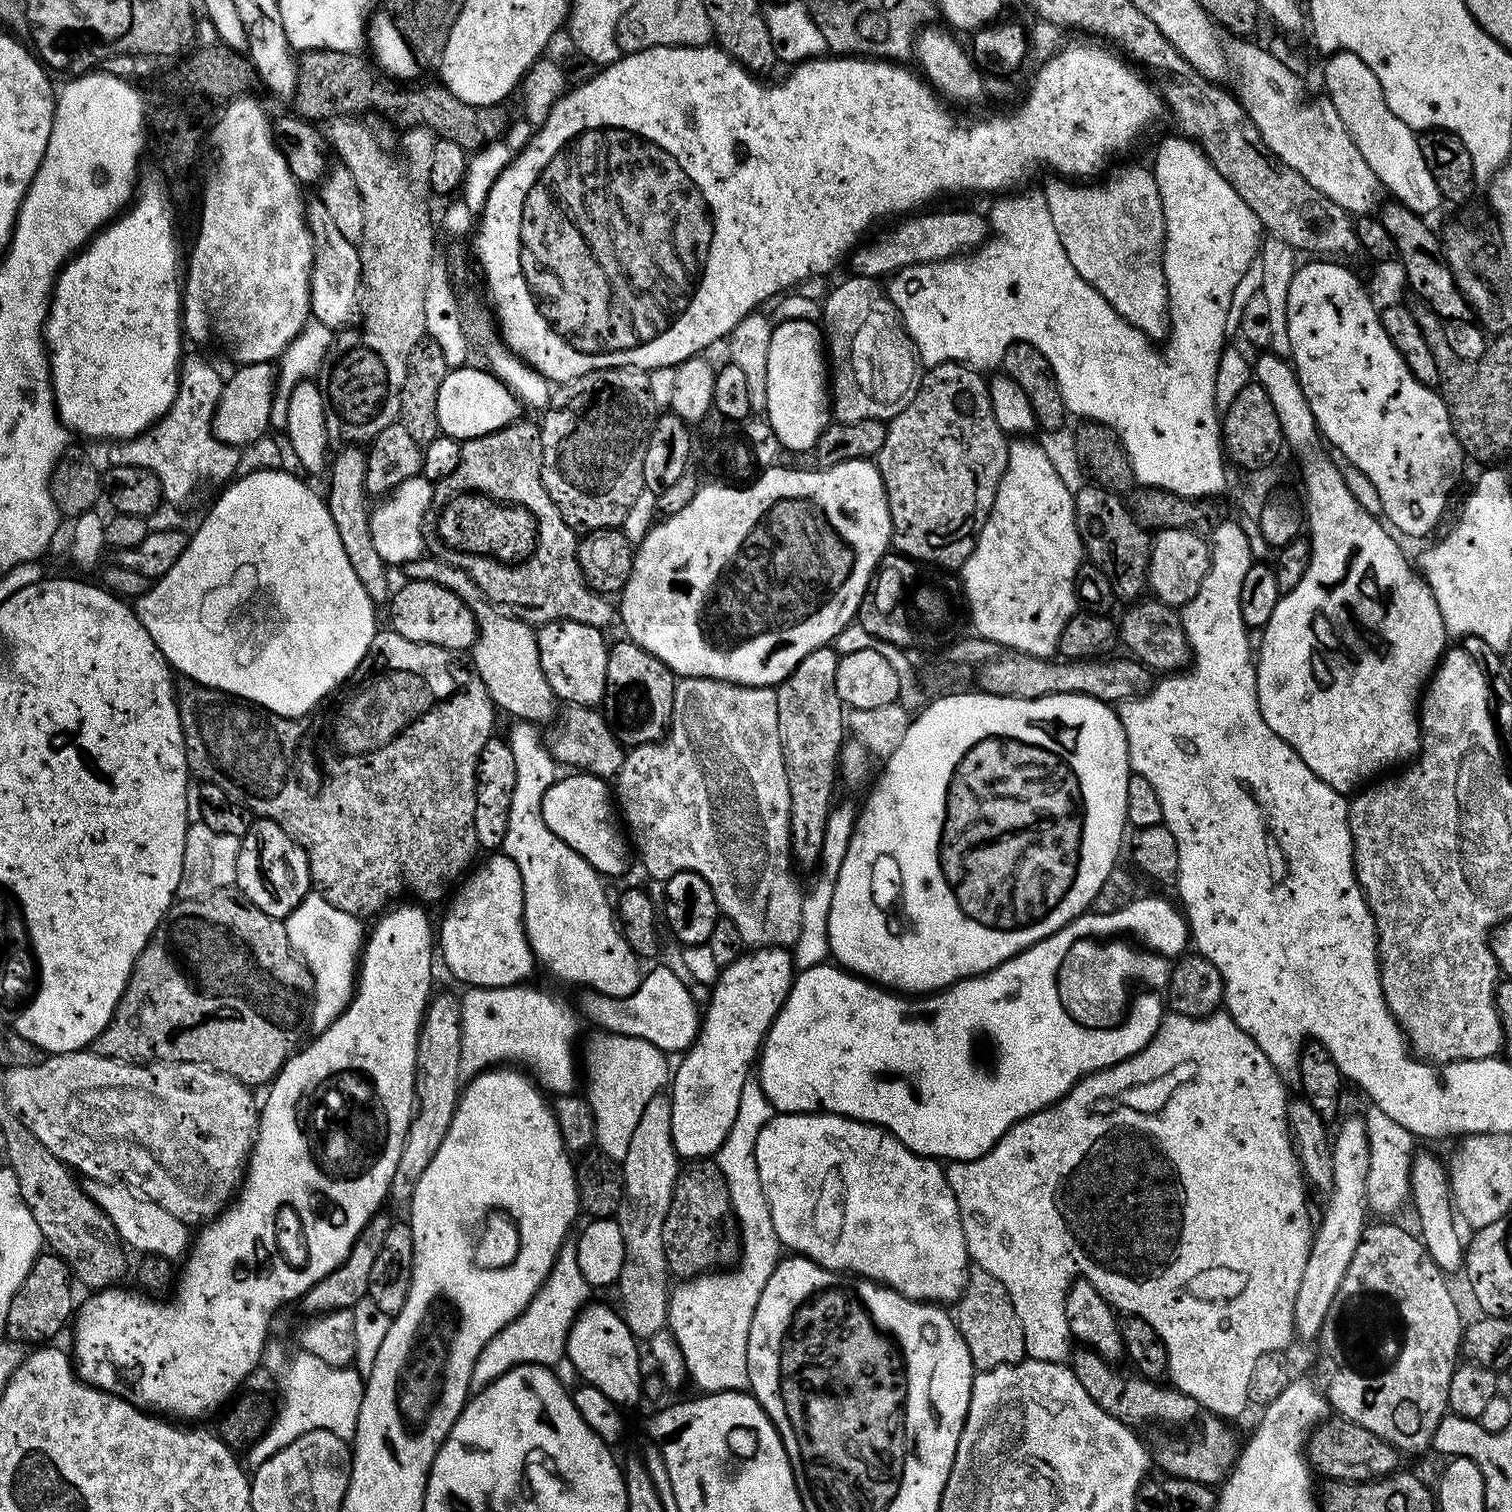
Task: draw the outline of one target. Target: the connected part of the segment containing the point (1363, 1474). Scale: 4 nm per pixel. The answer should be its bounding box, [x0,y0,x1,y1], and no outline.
[1306,1414,1402,1484]

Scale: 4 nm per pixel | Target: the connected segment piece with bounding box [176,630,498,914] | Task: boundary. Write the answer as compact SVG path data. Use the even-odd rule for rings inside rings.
M391 630L377 631L370 650L351 675L354 678L360 678L360 676L364 678L370 674L368 682L358 682L360 690L356 694L358 696L356 702L342 712L338 712L336 706L326 706L326 710L318 714L316 724L310 726L310 734L306 734L308 738L306 740L288 740L286 756L278 758L276 762L274 762L274 738L270 732L270 720L260 720L254 714L254 706L251 703L244 703L244 714L240 714L238 726L234 728L236 732L232 732L228 726L228 704L233 697L229 693L196 684L193 680L181 679L176 692L176 705L184 735L184 749L188 759L189 773L195 779L197 776L197 781L222 786L222 790L226 790L226 794L230 794L230 798L234 802L238 802L243 808L248 809L253 817L273 820L275 824L282 826L282 830L286 830L286 834L290 834L290 838L294 838L294 842L298 842L298 846L302 846L302 850L306 850L312 888L324 896L326 902L330 902L330 906L338 906L338 910L346 910L353 914L376 911L379 913L385 907L383 904L391 896L398 895L399 892L413 892L418 899L425 900L425 902L420 901L425 905L432 904L435 900L442 899L441 901L443 901L449 895L448 887L452 883L455 885L469 871L468 863L475 858L476 852L478 853L474 834L476 767L480 761L482 746L486 746L486 742L493 739L492 727L496 724L496 716L498 717L497 709L492 703L486 686L476 677L475 671L465 661L464 665L460 659L461 657L457 653L448 648L430 646L422 642L410 642L410 638L402 638L402 634Z

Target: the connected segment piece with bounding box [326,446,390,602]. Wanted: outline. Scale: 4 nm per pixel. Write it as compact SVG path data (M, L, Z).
M344 446L337 452L340 453L337 456L335 453L331 457L330 471L327 473L329 476L326 503L330 510L330 518L334 518L334 526L338 526L338 538L342 538L342 550L346 550L346 558L350 558L350 566L354 566L354 574L358 574L358 582L362 582L366 594L370 594L374 602L387 601L390 596L390 587L388 588L390 568L374 547L374 534L370 530L370 497L364 488L367 451L360 446Z

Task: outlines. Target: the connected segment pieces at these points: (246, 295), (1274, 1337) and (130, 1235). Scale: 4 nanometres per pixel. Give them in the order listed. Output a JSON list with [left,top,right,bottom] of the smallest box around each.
[[182,94,312,365],[946,1011,1314,1418],[86,1180,190,1262]]

